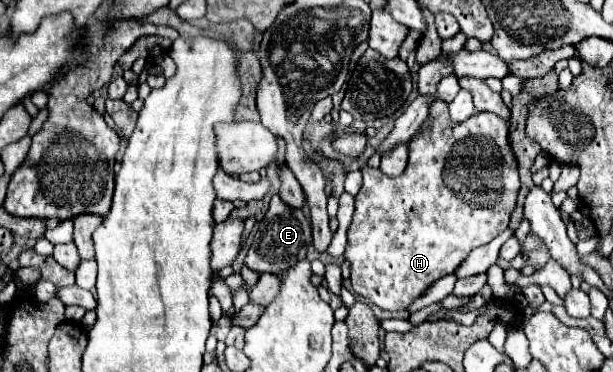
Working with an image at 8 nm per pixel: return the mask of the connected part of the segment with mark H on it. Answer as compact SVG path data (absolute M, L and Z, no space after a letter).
M433 104L433 126L427 134L411 140L409 162L401 176L389 178L381 170L365 166L363 186L355 196L355 214L349 226L345 260L351 262L353 292L383 310L405 310L435 280L453 274L475 250L497 238L509 226L509 216L519 194L517 160L507 144L509 120L479 112L469 120L447 128L447 106Z

